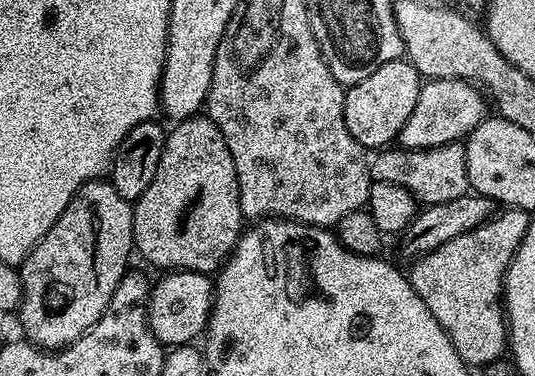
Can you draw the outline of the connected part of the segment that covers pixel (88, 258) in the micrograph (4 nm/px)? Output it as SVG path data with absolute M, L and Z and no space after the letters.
M107 179L91 180L76 191L76 197L62 210L58 222L34 246L24 263L19 265L22 299L18 309L23 335L37 348L59 350L87 332L102 318L114 290L124 273L129 271L128 255L133 255L133 205Z

